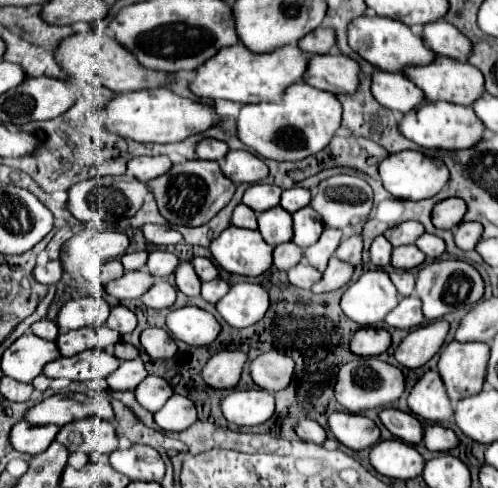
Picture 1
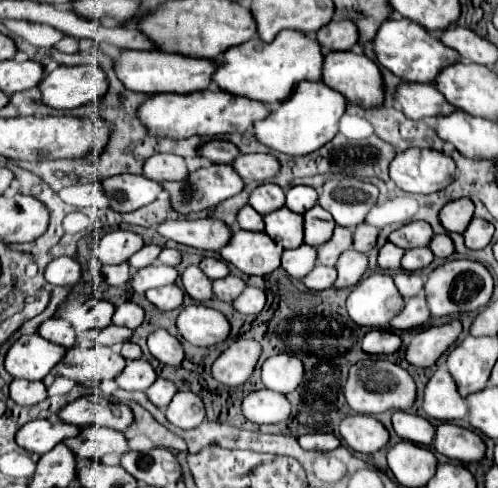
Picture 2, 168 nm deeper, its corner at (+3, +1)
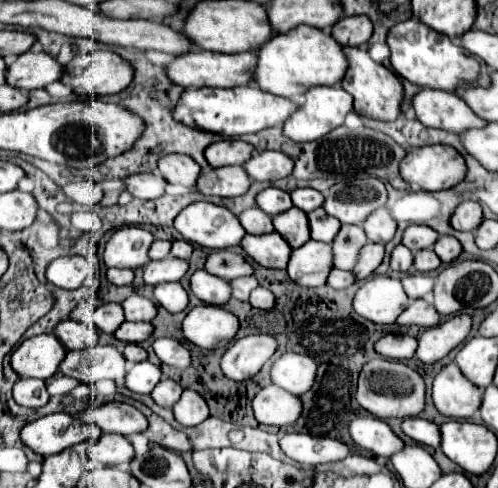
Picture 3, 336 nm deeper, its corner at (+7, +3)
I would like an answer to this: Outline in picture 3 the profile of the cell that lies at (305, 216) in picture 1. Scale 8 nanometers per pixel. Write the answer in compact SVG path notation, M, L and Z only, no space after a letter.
M317 208L317 210L309 212L307 216L309 216L309 226L311 226L311 238L313 240L331 242L337 236L337 232L341 228L341 222L333 220L333 216L329 216L323 208Z

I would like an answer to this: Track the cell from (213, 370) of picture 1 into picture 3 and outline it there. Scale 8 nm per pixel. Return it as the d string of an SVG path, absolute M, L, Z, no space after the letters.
M253 334L233 342L221 358L223 374L237 382L253 378L275 354L277 346L277 338L269 334Z

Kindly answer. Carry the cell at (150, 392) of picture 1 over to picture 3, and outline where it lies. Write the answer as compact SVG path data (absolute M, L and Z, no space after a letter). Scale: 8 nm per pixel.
M163 378L157 384L157 388L151 392L151 398L155 400L155 404L159 404L163 408L171 408L181 398L181 392L183 392L183 388L177 382Z

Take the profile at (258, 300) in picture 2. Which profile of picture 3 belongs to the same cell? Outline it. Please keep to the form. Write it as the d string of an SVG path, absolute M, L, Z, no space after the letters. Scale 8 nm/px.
M259 286L257 290L253 290L253 292L251 292L249 302L251 302L251 306L253 306L253 308L271 310L271 308L275 306L275 296L273 296L273 292L271 292L271 290L267 290L267 288Z

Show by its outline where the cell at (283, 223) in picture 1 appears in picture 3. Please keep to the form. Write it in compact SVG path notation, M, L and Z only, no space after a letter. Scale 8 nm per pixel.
M291 208L289 212L283 212L279 216L273 216L273 226L285 240L293 246L299 248L303 246L311 236L309 236L309 220L307 214L299 208Z

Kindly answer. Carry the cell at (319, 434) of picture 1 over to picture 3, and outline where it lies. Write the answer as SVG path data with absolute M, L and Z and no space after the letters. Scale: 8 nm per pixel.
M285 434L279 438L281 450L295 462L307 466L319 466L345 460L351 450L333 438L315 438L309 434Z

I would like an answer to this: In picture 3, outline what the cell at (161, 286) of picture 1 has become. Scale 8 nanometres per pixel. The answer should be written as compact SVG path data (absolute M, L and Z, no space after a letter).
M167 282L155 286L155 300L169 312L183 312L189 304L189 296L179 282Z

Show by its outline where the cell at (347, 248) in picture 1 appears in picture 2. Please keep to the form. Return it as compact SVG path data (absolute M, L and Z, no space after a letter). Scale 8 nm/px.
M359 224L359 226L355 228L355 232L353 232L353 250L367 254L367 252L375 246L377 232L379 232L379 230L377 230L375 226Z

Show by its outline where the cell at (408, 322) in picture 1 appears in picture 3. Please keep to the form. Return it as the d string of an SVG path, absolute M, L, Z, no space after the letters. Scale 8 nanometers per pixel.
M413 300L409 304L409 308L397 318L397 322L403 324L403 326L423 326L423 328L431 328L431 326L437 326L441 322L441 316L433 308L433 304L429 304L425 300Z

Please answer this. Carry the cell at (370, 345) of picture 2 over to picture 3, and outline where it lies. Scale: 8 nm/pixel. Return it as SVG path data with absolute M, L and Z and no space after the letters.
M387 334L375 344L375 350L393 360L411 360L417 350L417 338L401 336L401 334Z

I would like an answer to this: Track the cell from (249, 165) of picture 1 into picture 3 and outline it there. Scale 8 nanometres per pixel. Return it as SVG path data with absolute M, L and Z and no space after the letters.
M265 150L255 154L243 168L251 176L251 180L267 180L275 182L281 178L287 178L293 172L293 160L285 156L283 152L275 150Z

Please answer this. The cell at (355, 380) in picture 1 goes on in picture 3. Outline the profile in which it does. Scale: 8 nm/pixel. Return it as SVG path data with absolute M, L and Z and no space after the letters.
M371 360L363 366L357 384L357 402L371 412L373 416L387 420L387 418L411 418L419 416L425 408L425 382L419 372L409 368L397 360Z

